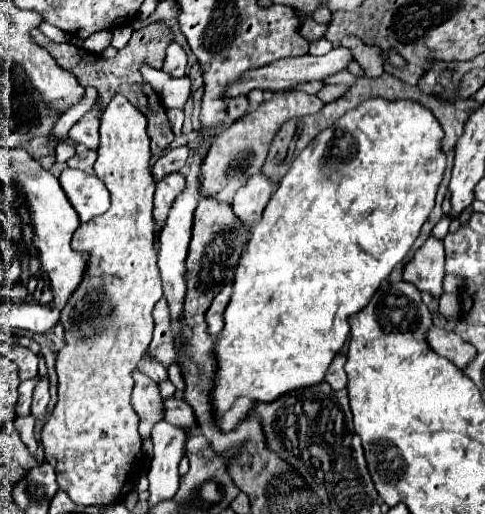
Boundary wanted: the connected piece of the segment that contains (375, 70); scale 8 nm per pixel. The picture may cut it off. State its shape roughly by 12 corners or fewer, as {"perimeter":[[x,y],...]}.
{"perimeter":[[345,36],[341,44],[353,48],[367,76],[381,76],[383,52],[357,36]]}

